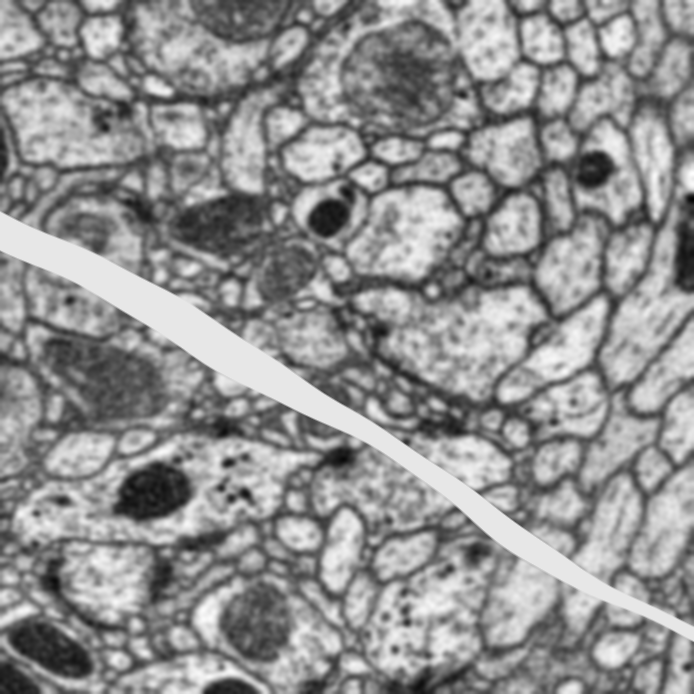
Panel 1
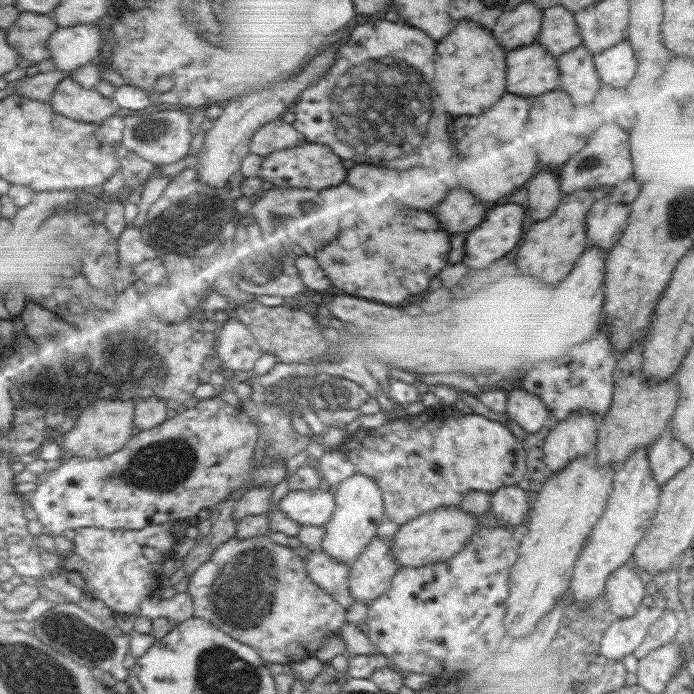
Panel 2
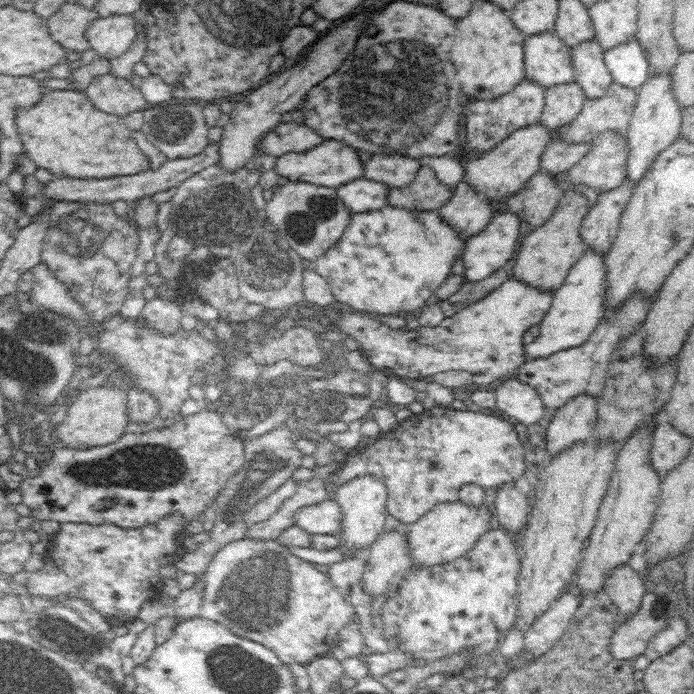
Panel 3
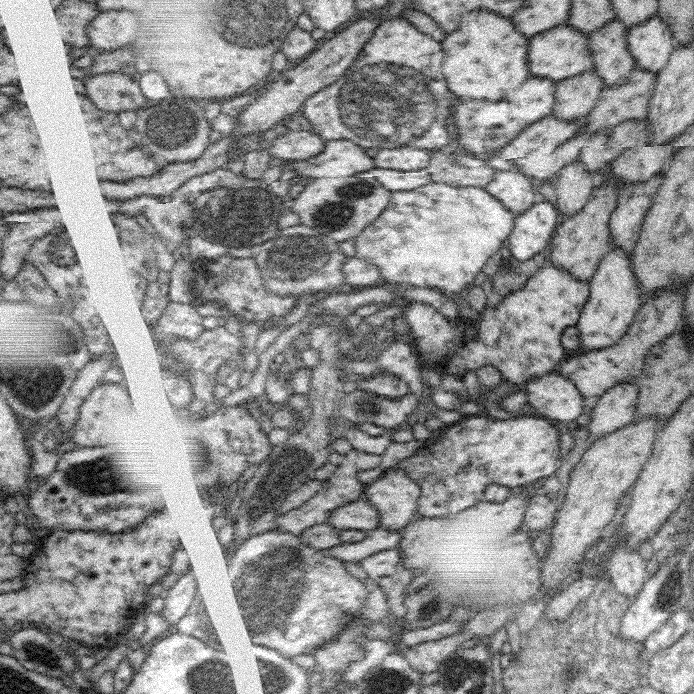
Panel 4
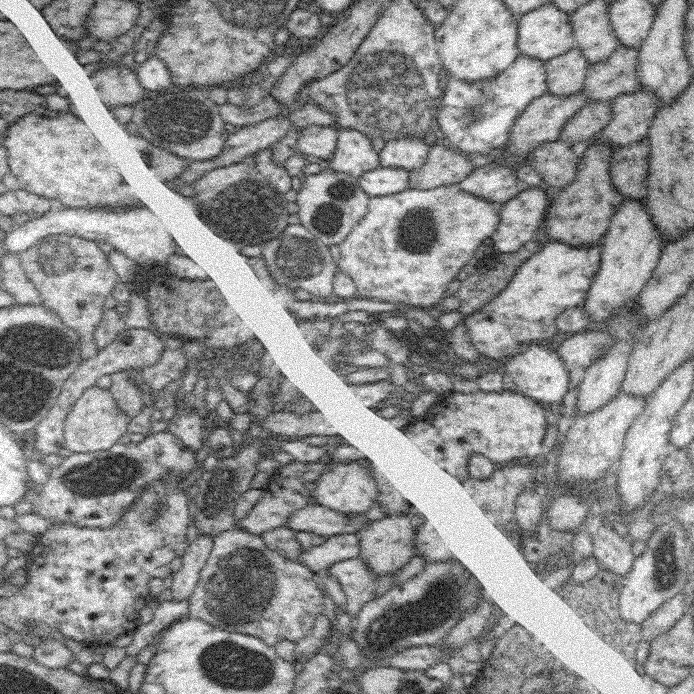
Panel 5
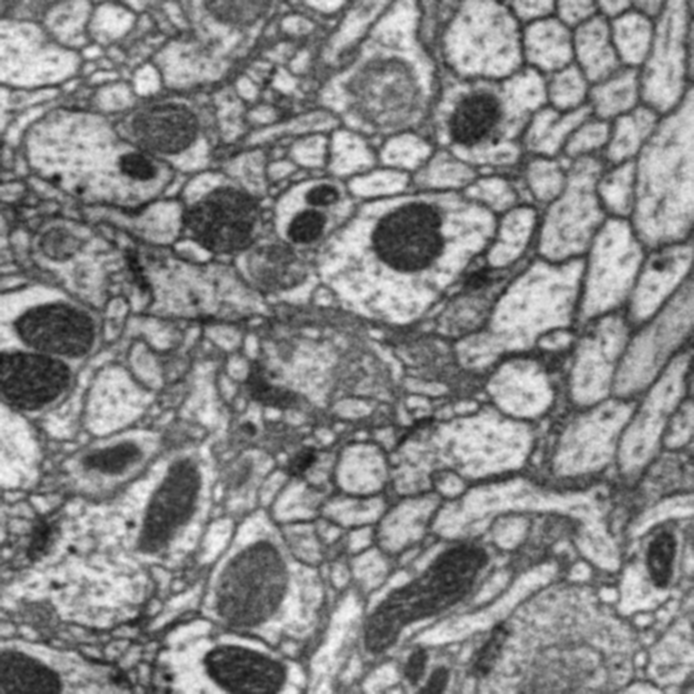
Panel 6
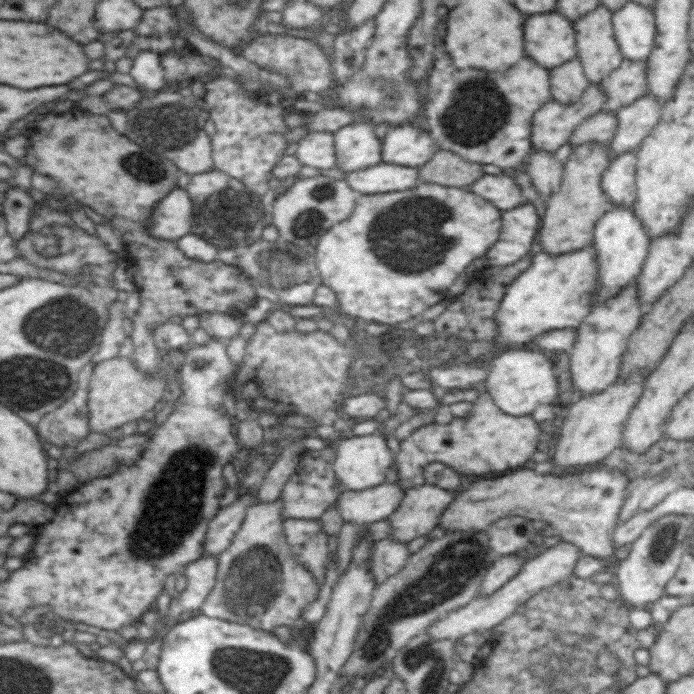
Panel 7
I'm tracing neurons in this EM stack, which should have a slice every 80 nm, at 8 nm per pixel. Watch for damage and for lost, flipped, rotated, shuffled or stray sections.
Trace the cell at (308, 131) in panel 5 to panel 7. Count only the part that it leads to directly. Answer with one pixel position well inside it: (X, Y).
(318, 150)

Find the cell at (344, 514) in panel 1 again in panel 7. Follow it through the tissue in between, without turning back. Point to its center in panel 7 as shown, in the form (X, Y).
(362, 462)

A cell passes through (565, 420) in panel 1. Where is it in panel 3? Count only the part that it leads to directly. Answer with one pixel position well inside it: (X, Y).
(580, 371)

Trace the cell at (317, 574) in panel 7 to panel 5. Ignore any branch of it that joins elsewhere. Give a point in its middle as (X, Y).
(281, 541)

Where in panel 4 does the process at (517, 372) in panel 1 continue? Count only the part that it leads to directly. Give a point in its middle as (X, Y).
(616, 292)

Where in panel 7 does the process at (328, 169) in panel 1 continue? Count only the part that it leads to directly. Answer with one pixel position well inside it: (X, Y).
(358, 147)

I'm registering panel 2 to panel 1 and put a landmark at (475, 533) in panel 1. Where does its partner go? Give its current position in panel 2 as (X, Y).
(495, 523)

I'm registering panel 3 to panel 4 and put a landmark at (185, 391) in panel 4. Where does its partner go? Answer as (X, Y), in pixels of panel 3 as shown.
(152, 398)

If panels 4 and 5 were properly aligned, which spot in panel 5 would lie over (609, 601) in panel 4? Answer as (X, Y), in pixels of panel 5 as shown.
(605, 593)

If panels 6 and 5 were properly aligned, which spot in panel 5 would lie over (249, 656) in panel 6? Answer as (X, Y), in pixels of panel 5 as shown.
(243, 648)

